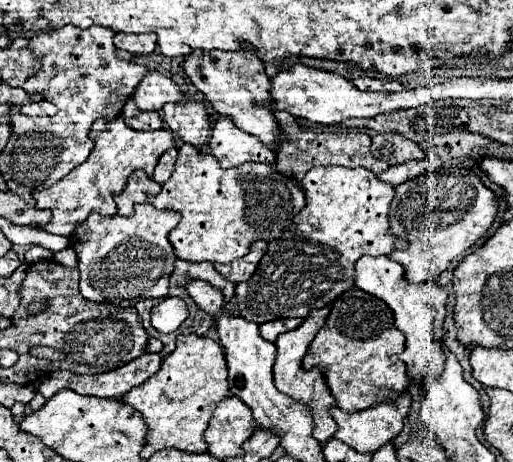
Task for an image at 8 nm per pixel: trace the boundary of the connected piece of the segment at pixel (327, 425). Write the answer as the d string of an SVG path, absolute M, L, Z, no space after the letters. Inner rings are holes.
M327 304L321 310L313 310L309 316L305 316L305 320L303 320L301 326L297 326L295 330L289 330L289 332L279 334L277 340L275 340L277 360L275 360L275 366L273 366L273 378L275 378L277 390L283 392L283 394L287 394L287 396L291 396L291 398L295 398L295 400L301 400L301 402L309 404L309 408L313 412L313 420L315 420L313 436L321 444L325 444L335 434L335 420L331 418L331 412L329 412L331 406L335 406L335 398L329 392L327 380L323 378L323 372L319 368L309 368L309 370L303 368L303 356L305 356L311 340L315 338L317 330L325 324L329 312L331 312L331 304Z

